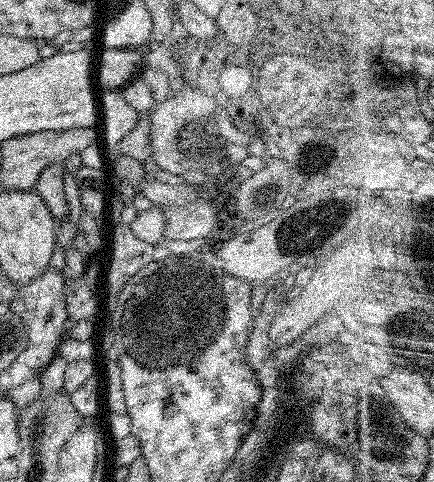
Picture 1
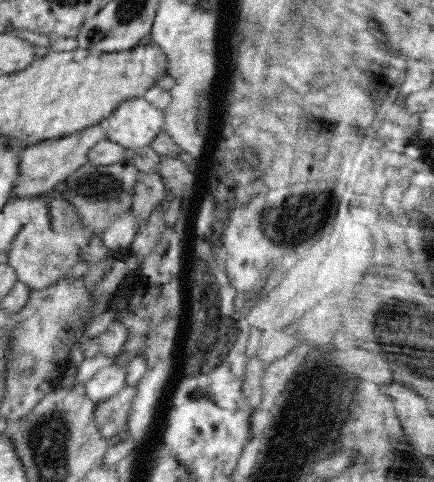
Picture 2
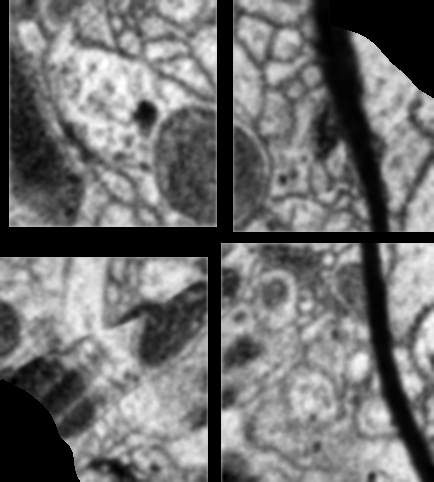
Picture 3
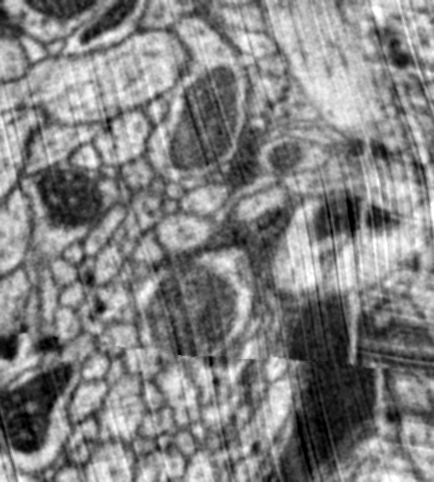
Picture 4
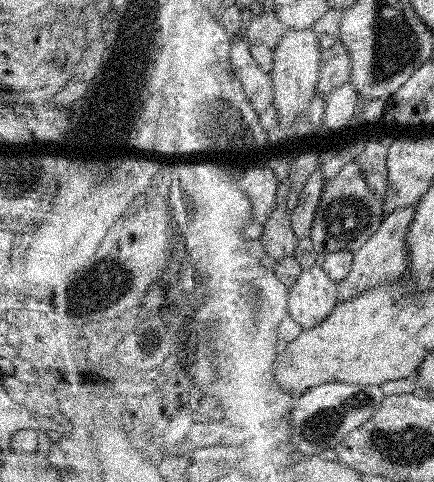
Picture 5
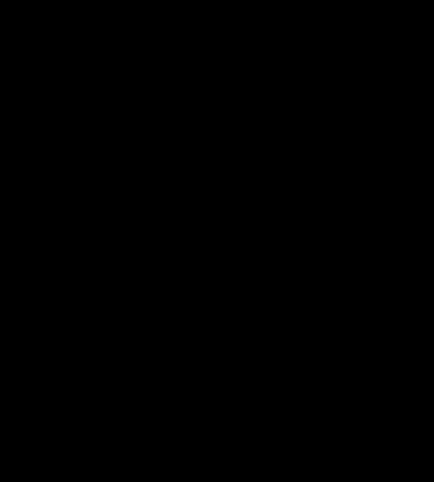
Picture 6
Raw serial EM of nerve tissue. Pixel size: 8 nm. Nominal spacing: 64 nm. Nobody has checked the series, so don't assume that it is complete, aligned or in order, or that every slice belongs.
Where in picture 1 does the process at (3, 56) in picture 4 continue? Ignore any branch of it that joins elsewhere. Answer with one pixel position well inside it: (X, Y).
(9, 54)

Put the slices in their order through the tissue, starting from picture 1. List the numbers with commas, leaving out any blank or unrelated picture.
1, 3, 2, 5, 4

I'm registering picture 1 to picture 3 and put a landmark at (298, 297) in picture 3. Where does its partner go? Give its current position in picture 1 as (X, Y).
(258, 173)

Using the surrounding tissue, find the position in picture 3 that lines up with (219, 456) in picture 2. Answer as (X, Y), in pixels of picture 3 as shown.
(75, 88)

